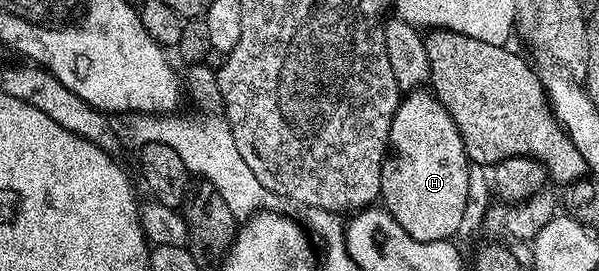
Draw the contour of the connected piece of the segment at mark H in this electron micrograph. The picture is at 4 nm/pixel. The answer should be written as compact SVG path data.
M425 88L407 92L394 112L390 127L390 144L386 158L382 160L381 204L412 235L421 241L449 241L466 217L466 204L470 201L470 169L472 162L466 156L466 148L460 139L452 115L441 105L433 92Z

